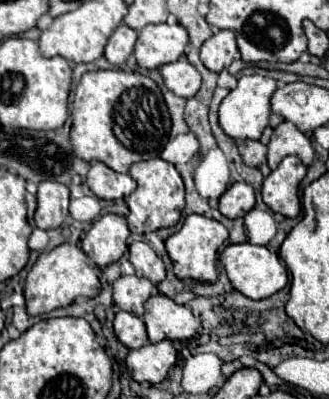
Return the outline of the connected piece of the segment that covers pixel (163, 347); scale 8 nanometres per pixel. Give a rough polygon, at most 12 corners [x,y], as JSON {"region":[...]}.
{"region":[[169,339],[125,359],[137,383],[161,383],[175,365]]}

